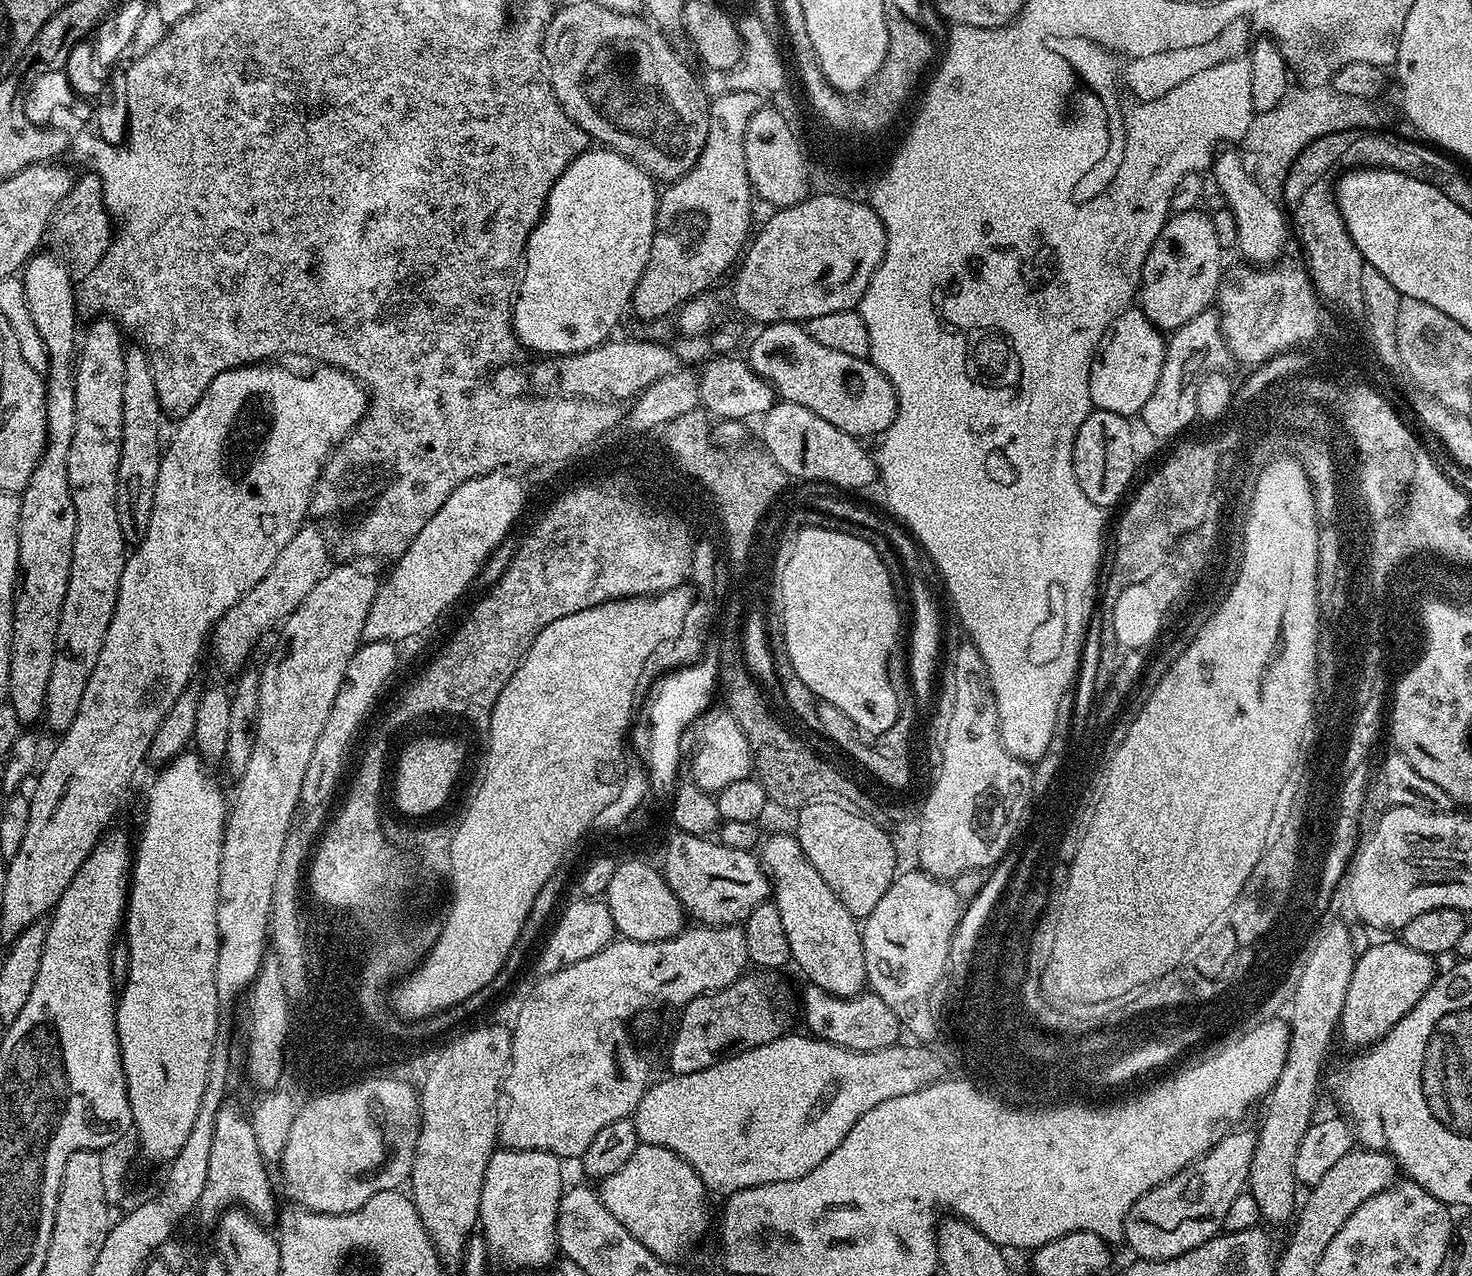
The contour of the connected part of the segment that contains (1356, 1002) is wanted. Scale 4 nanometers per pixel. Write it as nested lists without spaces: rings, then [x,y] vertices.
[[[1399,939],[1385,944],[1372,944],[1356,958],[1354,974],[1350,974],[1350,990],[1346,990],[1346,1006],[1342,1006],[1339,1035],[1356,1050],[1377,1044],[1383,1036],[1411,1008],[1420,1001],[1422,994],[1438,975],[1437,961],[1420,950],[1410,950]]]

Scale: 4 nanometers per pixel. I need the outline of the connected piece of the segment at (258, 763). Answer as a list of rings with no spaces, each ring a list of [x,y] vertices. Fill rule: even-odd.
[[[352,564],[342,568],[333,567],[324,573],[318,586],[306,594],[306,602],[298,606],[288,619],[283,621],[284,641],[280,649],[268,660],[268,665],[260,672],[260,693],[258,694],[258,722],[254,738],[254,754],[235,785],[236,801],[231,801],[228,809],[228,823],[224,825],[222,842],[222,862],[218,878],[218,966],[216,967],[216,989],[221,1005],[228,1006],[240,996],[240,991],[251,989],[261,975],[264,951],[270,948],[269,924],[271,922],[271,899],[274,893],[274,878],[286,836],[296,819],[296,808],[301,807],[302,778],[306,778],[306,766],[314,755],[318,734],[330,718],[330,706],[338,698],[338,686],[342,686],[342,674],[346,665],[354,658],[362,644],[366,614],[376,597],[378,580],[368,572],[359,572]]]

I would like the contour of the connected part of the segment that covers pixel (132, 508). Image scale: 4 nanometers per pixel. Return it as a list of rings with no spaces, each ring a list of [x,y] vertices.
[[[137,344],[125,349],[122,412],[122,454],[118,462],[116,509],[125,545],[135,546],[142,543],[146,538],[146,530],[150,530],[150,514],[154,510],[154,490],[158,486],[162,455],[160,432],[164,419],[152,364],[144,349]]]

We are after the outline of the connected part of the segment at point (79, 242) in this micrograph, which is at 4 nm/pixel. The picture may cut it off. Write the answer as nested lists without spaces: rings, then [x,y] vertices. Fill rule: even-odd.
[[[87,174],[73,183],[72,189],[62,198],[62,202],[56,207],[48,221],[48,231],[46,233],[47,243],[52,243],[55,255],[66,265],[73,281],[85,280],[90,273],[102,262],[102,258],[108,252],[114,239],[114,224],[110,219],[104,206],[104,192],[100,189],[100,177],[96,174]]]

